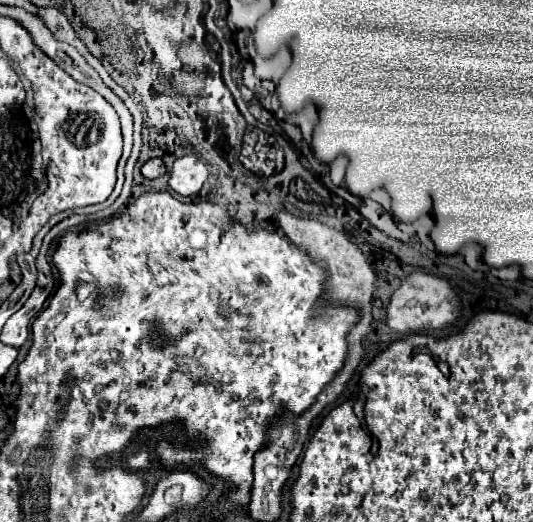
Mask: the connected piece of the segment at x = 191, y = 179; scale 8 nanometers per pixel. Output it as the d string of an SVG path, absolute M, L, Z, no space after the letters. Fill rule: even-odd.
M185 155L185 157L179 157L173 163L169 185L179 195L195 197L195 195L199 195L199 191L201 191L203 183L207 181L207 177L209 177L207 165L195 155Z

